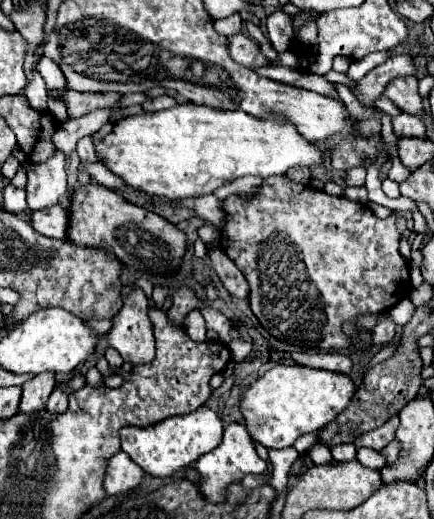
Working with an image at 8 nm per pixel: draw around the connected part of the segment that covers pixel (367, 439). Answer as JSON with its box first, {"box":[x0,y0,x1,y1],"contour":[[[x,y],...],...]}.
{"box":[357,416,399,450],"contour":[[[393,416],[393,418],[389,418],[381,428],[377,428],[377,430],[371,430],[369,434],[363,434],[361,436],[361,440],[357,438],[357,448],[361,448],[361,446],[367,446],[367,448],[373,448],[373,450],[383,450],[393,438],[395,438],[395,430],[399,428],[399,418],[397,416]]]}

